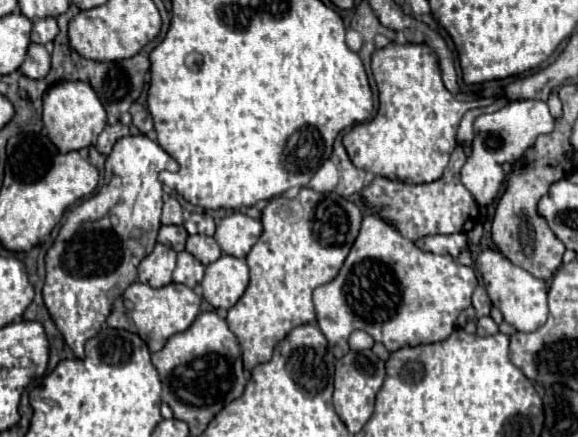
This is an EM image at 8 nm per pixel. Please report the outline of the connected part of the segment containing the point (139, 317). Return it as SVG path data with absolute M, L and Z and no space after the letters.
M133 282L123 292L123 298L115 300L113 312L107 318L107 326L131 330L133 334L139 334L147 342L151 352L159 352L173 334L185 332L195 322L199 312L201 312L201 296L197 296L191 288L183 284L171 282L163 288L153 290L147 284Z

